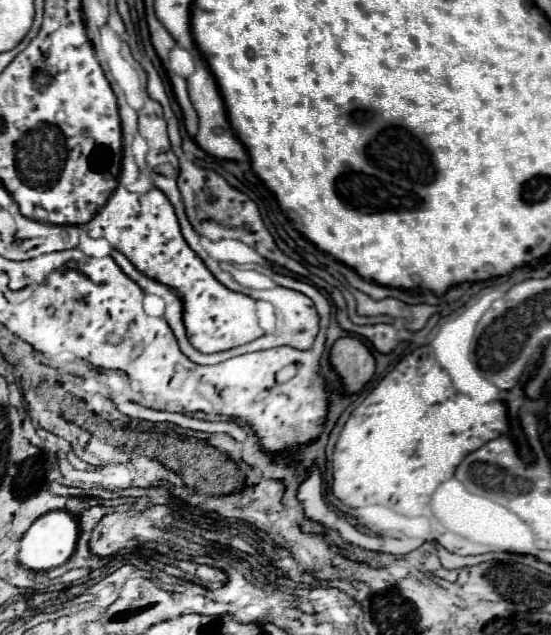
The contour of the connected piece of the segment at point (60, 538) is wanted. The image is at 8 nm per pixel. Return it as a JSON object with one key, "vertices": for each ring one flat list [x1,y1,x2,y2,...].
{"vertices":[[49,511,47,515,41,515,23,535,19,547,19,563,31,571,49,571,53,567,59,567,73,555,77,537,79,537,79,525,71,513]]}

